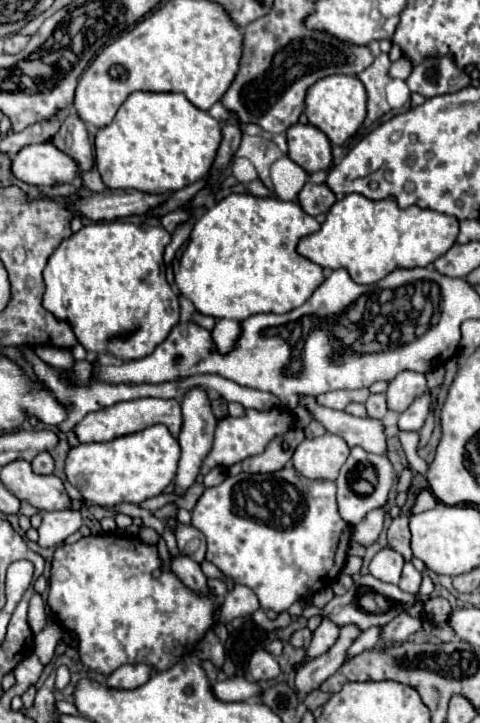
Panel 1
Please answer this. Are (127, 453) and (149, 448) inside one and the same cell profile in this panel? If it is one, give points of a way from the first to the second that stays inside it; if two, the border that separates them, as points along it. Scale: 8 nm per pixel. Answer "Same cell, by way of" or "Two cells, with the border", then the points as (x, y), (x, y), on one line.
Same cell, by way of (138, 449)

